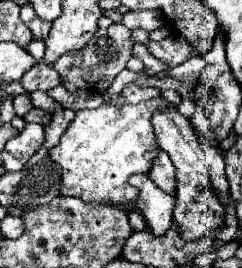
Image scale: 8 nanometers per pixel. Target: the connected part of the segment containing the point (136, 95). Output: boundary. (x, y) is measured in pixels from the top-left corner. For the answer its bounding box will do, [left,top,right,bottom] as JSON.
[121,84,161,104]

